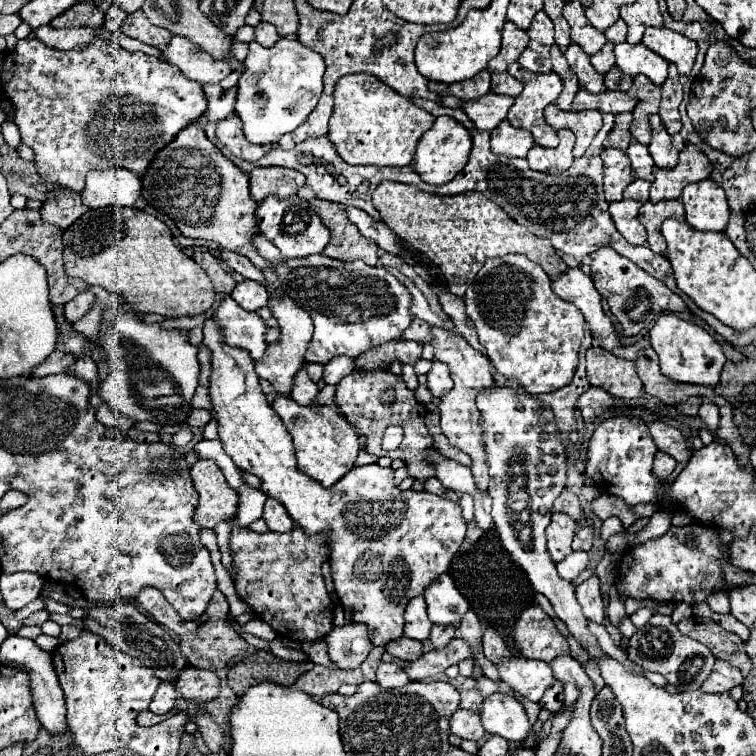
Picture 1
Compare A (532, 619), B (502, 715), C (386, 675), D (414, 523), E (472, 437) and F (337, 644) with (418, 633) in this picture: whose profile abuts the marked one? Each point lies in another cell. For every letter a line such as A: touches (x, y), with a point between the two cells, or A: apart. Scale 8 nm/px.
A: apart
B: apart
C: apart
D: touches (404, 611)
E: apart
F: apart

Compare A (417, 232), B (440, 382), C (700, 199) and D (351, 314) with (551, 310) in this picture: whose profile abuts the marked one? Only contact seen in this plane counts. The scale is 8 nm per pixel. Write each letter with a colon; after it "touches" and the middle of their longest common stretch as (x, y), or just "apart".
A: touches (505, 255)
B: apart
C: apart
D: apart

